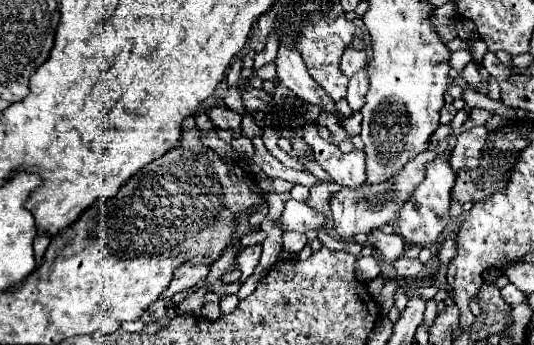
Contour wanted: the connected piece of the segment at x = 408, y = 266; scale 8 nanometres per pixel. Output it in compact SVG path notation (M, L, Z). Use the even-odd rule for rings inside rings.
M400 257L398 261L394 261L392 267L396 275L402 279L414 279L424 269L424 265L418 259L406 259L406 257Z

